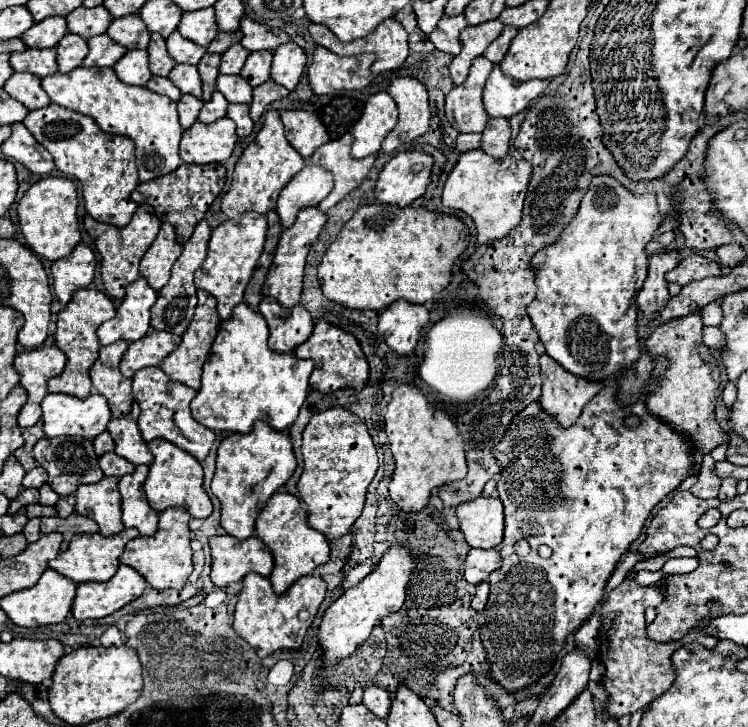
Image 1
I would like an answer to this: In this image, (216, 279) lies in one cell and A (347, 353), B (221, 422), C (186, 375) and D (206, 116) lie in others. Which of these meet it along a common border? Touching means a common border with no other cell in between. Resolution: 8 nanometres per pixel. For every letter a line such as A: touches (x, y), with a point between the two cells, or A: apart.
A: apart
B: touches (232, 311)
C: touches (215, 301)
D: apart

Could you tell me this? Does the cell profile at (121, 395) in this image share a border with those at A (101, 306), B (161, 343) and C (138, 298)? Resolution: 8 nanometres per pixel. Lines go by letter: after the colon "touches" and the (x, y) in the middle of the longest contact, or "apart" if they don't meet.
A: touches (91, 368)
B: touches (120, 363)
C: touches (116, 341)

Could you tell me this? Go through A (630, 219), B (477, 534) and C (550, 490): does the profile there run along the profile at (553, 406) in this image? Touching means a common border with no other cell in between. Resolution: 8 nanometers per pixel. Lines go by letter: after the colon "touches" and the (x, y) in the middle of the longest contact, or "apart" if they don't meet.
A: touches (570, 371)
B: apart
C: touches (577, 418)

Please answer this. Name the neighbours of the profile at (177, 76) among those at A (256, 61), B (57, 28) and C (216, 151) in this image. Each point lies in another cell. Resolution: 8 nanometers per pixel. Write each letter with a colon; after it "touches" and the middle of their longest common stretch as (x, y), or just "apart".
A: apart
B: apart
C: apart

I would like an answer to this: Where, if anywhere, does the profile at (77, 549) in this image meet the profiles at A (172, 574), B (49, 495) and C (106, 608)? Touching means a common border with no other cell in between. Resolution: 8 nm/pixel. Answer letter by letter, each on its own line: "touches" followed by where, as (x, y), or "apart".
A: touches (125, 546)
B: apart
C: touches (101, 581)

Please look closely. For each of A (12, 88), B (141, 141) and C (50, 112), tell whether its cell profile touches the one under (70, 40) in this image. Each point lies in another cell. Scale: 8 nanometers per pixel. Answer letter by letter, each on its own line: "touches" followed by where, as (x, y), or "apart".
A: apart
B: touches (69, 71)
C: apart

